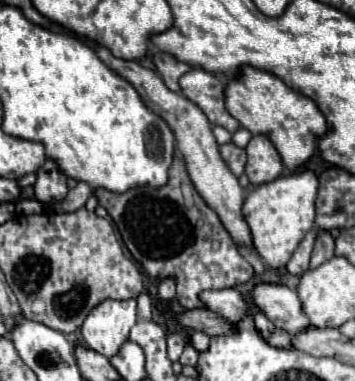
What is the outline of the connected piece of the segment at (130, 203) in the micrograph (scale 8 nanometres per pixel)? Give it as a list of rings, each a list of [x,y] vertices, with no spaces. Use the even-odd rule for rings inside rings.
[[[174,153],[166,187],[142,185],[124,193],[94,189],[94,195],[116,223],[126,249],[134,261],[140,263],[152,285],[158,287],[160,281],[168,277],[176,281],[176,301],[182,309],[204,309],[206,303],[200,299],[202,291],[236,287],[254,277],[252,265],[238,253],[218,215],[200,199],[188,177],[186,163],[178,153]],[[186,185],[194,195],[194,207],[190,209],[184,201]]]

